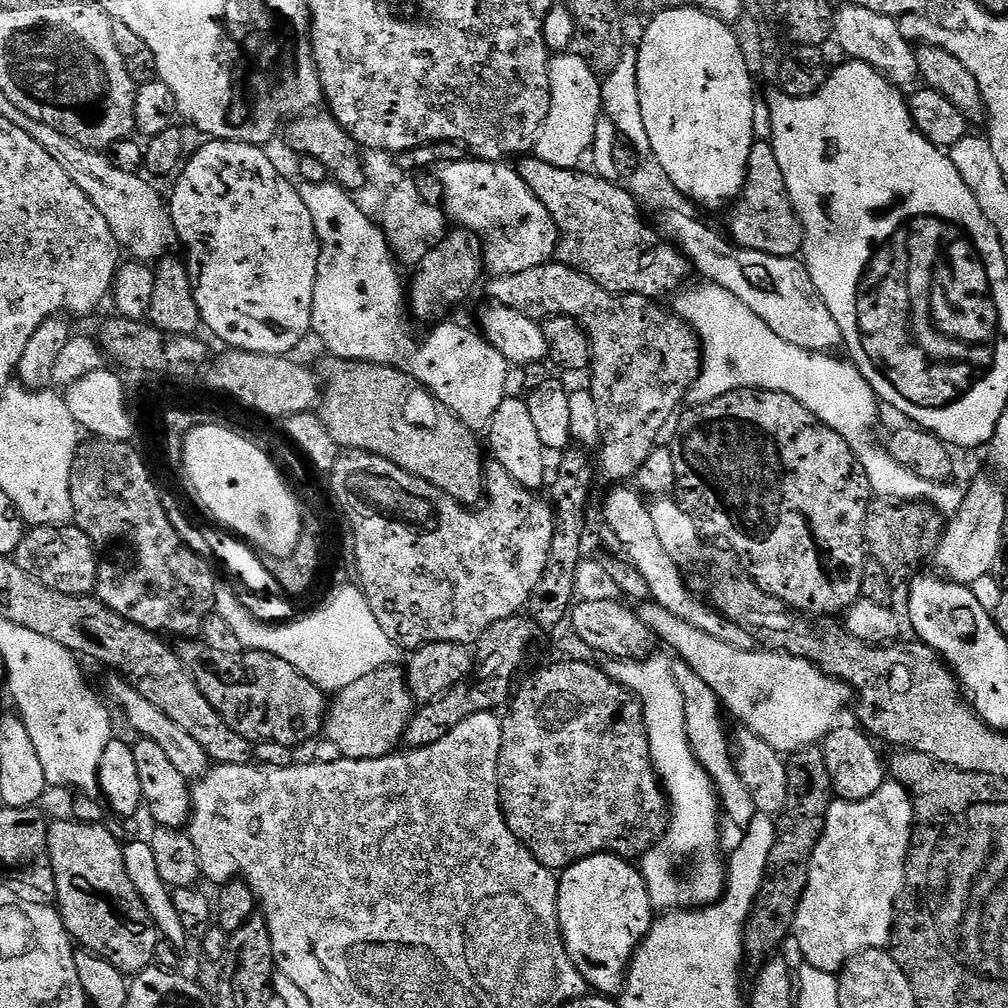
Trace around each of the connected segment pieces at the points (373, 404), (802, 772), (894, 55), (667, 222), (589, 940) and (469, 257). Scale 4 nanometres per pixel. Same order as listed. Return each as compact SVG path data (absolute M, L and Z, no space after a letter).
M331 354L325 355L325 357L325 360L320 364L320 368L318 367L318 379L322 385L318 415L321 422L326 426L326 430L330 430L330 435L334 438L334 442L340 444L341 449L354 452L369 452L378 458L386 458L390 462L394 462L394 466L398 466L402 470L406 470L410 474L414 474L418 478L430 482L430 486L438 486L438 490L450 494L450 498L454 498L462 505L476 506L485 499L486 456L483 456L483 454L480 453L480 444L476 441L479 440L477 433L473 432L471 428L466 427L466 425L449 410L449 408L442 406L442 402L438 402L438 398L430 389L421 386L409 372L404 372L401 368L393 368L391 364L371 364L370 362L362 362L361 360L338 358Z
M823 747L802 748L798 752L791 753L786 761L789 772L789 798L786 800L785 809L780 812L776 820L776 842L774 850L770 852L771 860L768 863L768 873L764 879L764 885L760 887L760 893L752 903L752 912L744 923L744 951L747 959L751 963L753 960L756 966L763 965L769 958L775 957L779 953L776 951L783 946L784 939L787 936L789 939L793 935L796 911L808 881L810 858L822 838L826 826L826 814L834 799L832 779L830 778L830 770L826 766Z
M845 3L845 8L835 13L834 37L842 42L848 58L860 60L871 68L887 76L893 84L905 86L915 85L920 75L916 61L916 48L902 38L897 21L886 14L873 14L870 10L862 10L862 6Z
M665 212L659 217L658 228L664 239L690 261L691 267L704 275L701 277L707 283L730 290L734 298L750 306L750 310L754 310L754 314L758 314L758 318L762 318L762 322L766 322L778 338L790 342L790 346L832 354L837 351L836 347L843 345L842 330L838 330L834 314L830 314L826 302L822 302L822 294L818 294L803 259L771 256L758 250L741 248L723 231L715 232L710 225L696 219L695 215Z
M601 854L563 869L559 882L558 918L564 945L574 966L578 966L597 993L609 998L619 997L632 957L654 923L644 873L625 857Z
M452 230L445 235L426 258L422 258L415 265L416 277L410 280L410 312L420 320L432 320L436 322L451 304L464 300L468 291L480 280L482 273L482 256L478 251L477 241L471 232L467 230Z

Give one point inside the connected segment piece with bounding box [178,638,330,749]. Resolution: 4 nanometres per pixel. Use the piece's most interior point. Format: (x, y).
(263, 698)

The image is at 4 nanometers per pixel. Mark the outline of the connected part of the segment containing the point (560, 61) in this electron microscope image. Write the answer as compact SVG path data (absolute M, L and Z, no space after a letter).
M556 54L549 59L548 73L550 74L550 114L546 118L546 126L542 126L542 134L534 149L542 162L550 162L550 166L559 168L576 168L579 160L589 155L592 143L596 137L596 127L602 118L603 94L601 92L601 77L590 70L588 63L575 54Z

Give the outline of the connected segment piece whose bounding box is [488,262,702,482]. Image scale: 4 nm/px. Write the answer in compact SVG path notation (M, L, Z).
M549 262L538 266L534 270L522 270L522 274L512 274L510 276L498 276L491 281L493 284L489 286L488 292L492 295L491 299L495 303L506 306L510 310L518 310L518 314L526 314L531 320L543 321L550 316L564 316L574 318L584 331L588 333L592 339L592 366L590 369L590 377L592 376L592 385L590 391L594 398L594 406L598 406L598 422L600 423L600 434L602 437L602 445L599 447L600 460L598 456L598 464L602 469L602 476L608 480L616 480L612 482L628 482L631 481L642 466L642 462L646 462L646 458L650 458L650 454L658 447L660 435L664 432L664 427L673 420L674 417L681 411L680 403L683 400L689 399L692 391L692 383L700 377L700 365L702 363L702 349L700 347L700 337L696 331L692 329L692 325L684 321L680 316L677 316L675 311L663 308L663 303L655 300L649 300L647 296L618 296L611 292L607 292L602 286L598 286L595 282L584 276L578 270L574 270L570 266L566 266L563 262Z

